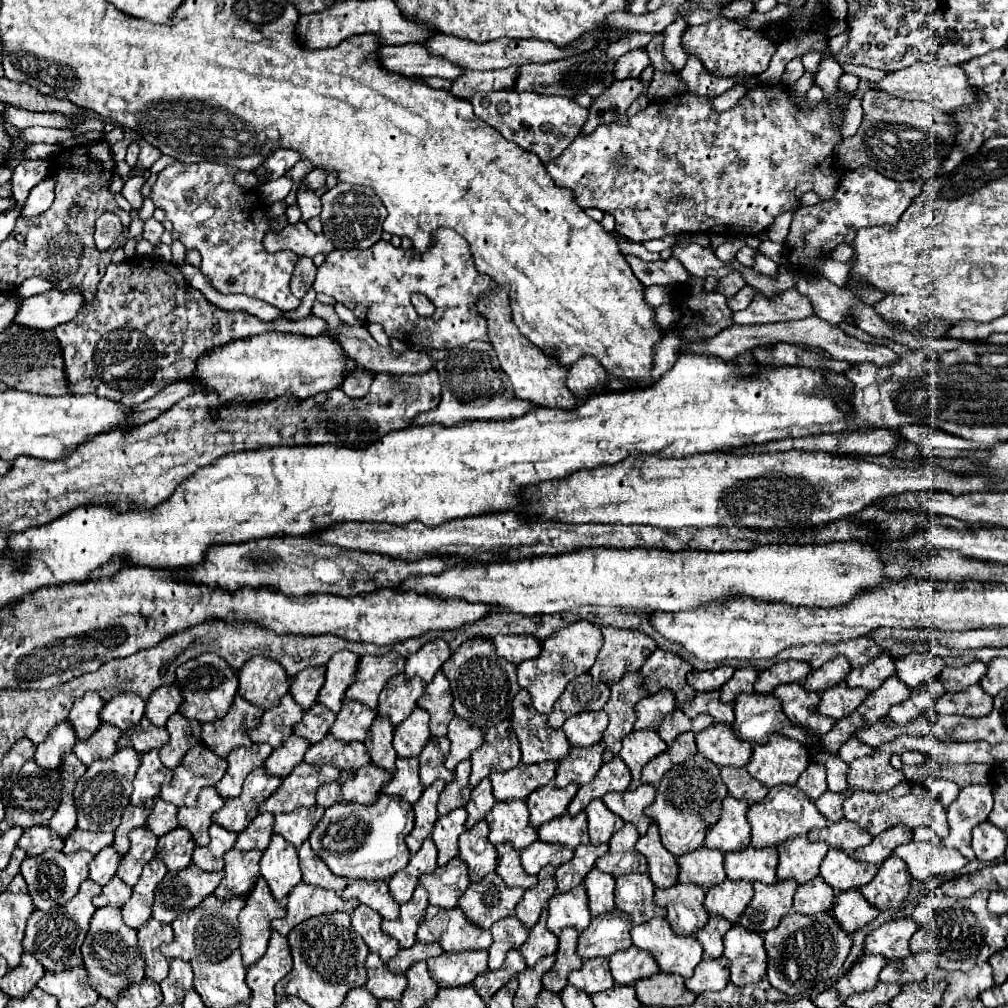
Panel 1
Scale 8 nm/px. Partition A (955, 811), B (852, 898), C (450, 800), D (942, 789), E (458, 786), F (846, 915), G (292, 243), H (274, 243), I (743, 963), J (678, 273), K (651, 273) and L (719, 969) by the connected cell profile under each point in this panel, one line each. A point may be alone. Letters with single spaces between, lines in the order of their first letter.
A
B F
C E
D
G H
I
J K
L

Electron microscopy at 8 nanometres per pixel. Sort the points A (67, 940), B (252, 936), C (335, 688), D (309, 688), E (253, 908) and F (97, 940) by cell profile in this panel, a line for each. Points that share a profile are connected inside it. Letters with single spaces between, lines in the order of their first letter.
A
B E
C
D
F

